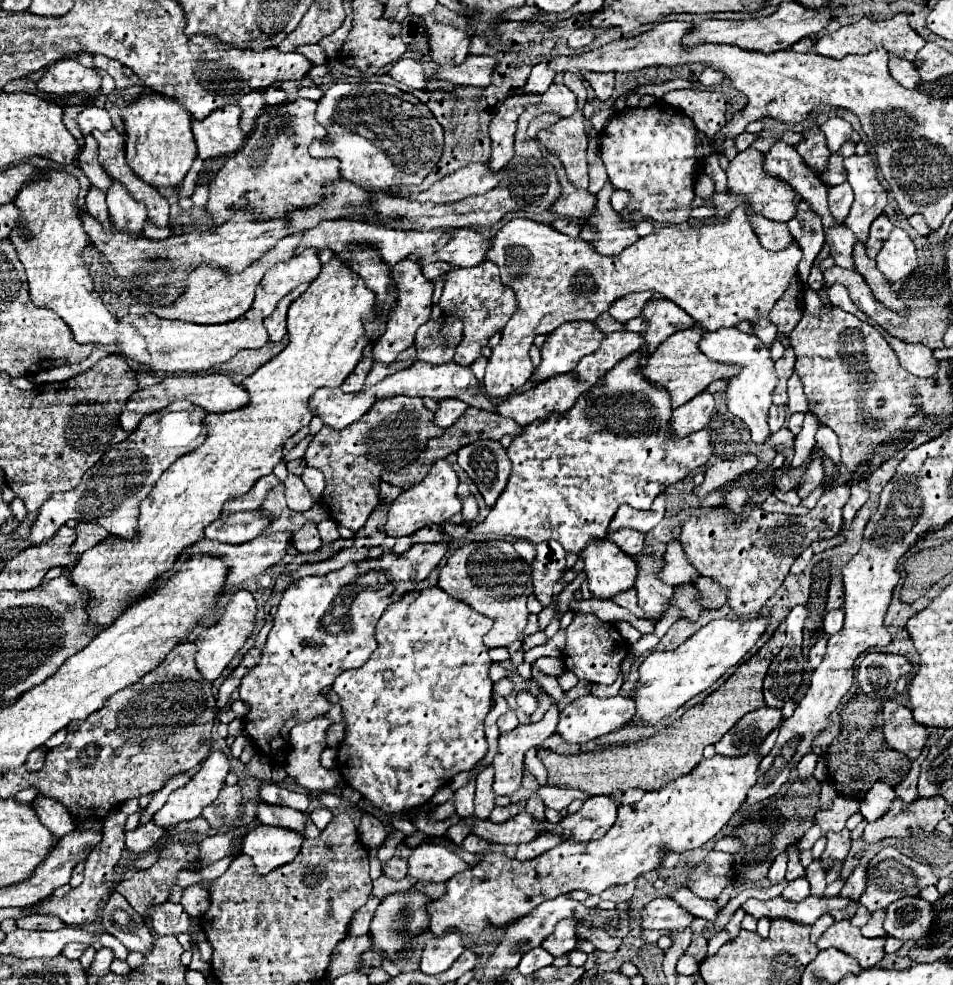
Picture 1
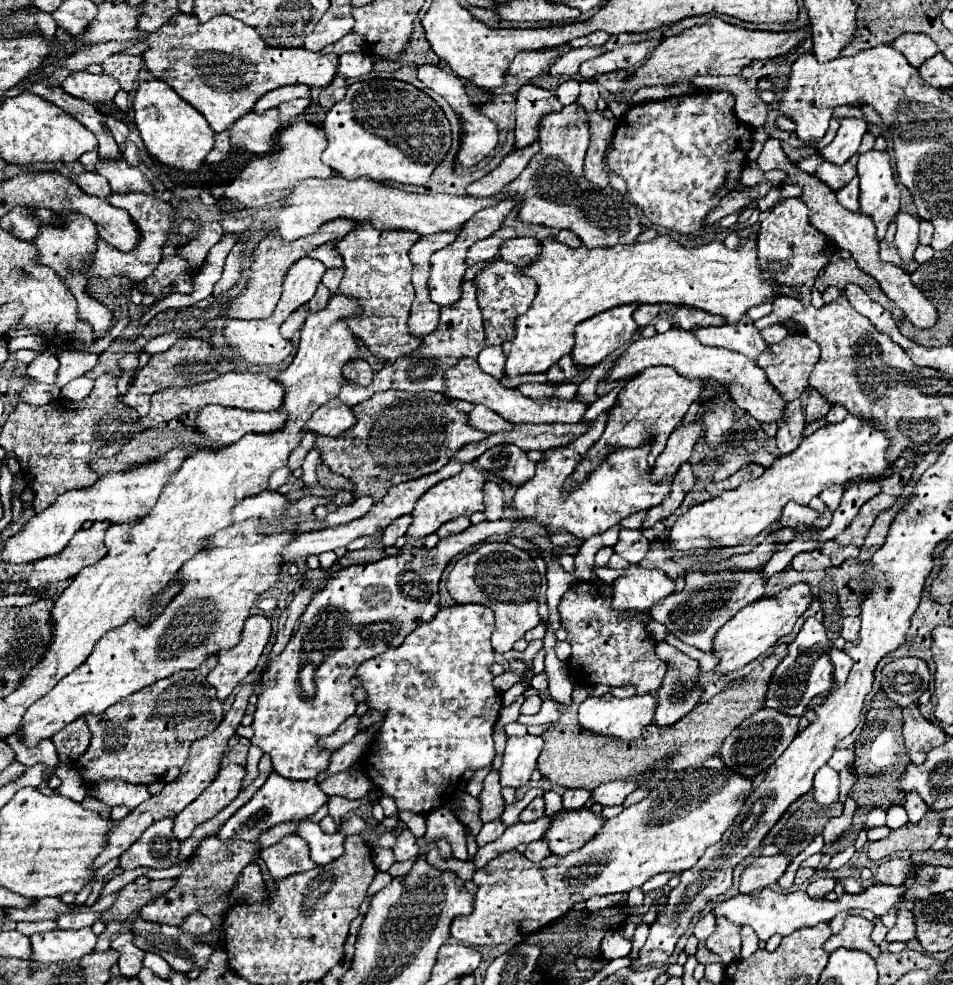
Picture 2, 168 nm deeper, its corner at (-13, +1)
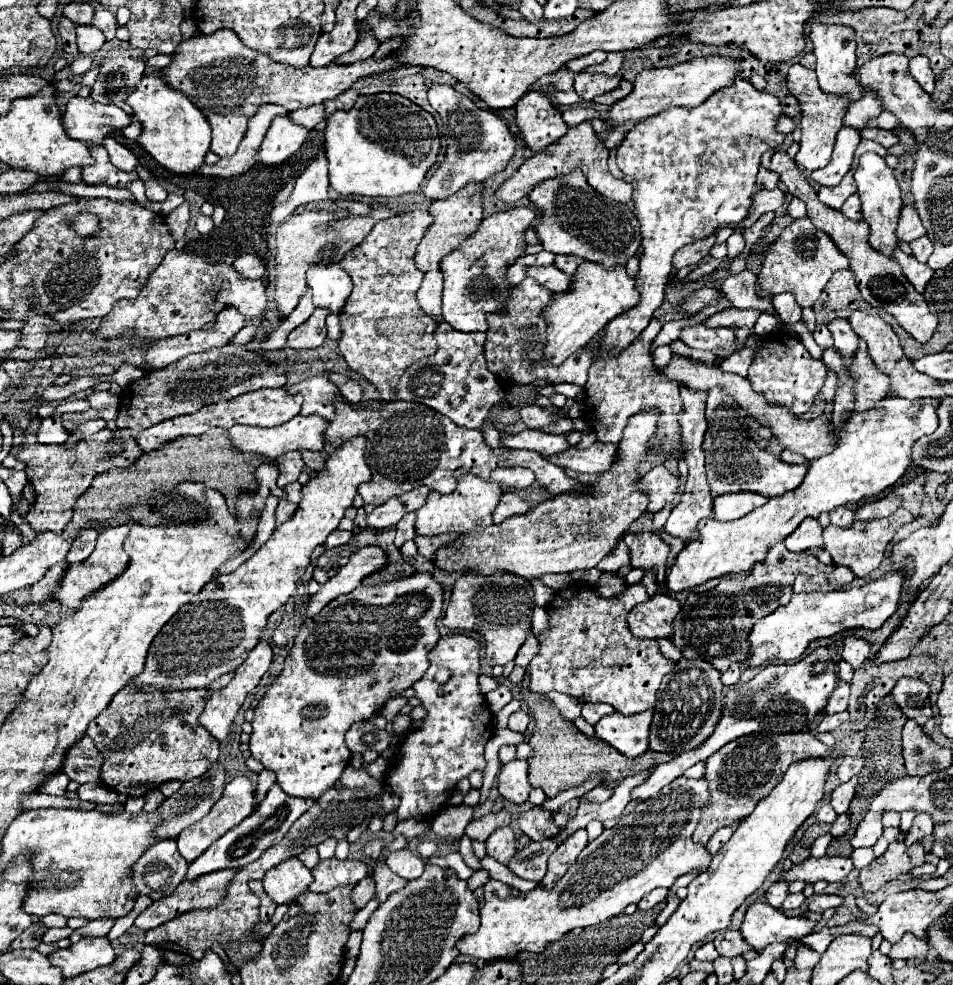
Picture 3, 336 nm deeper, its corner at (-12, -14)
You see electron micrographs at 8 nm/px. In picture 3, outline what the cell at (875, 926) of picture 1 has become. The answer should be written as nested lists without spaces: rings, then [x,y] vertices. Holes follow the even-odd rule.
[[[904,934],[900,942],[896,942],[890,950],[890,958],[904,958],[904,960],[910,960],[910,958],[926,958],[928,954],[928,944],[926,940],[922,938],[916,938],[914,934]]]

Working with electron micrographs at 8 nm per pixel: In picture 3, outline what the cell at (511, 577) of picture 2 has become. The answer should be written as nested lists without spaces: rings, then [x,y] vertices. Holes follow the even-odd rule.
[[[468,572],[454,584],[450,604],[442,624],[450,630],[474,630],[484,636],[486,662],[490,666],[512,662],[518,648],[530,634],[530,620],[534,608],[534,590],[530,580],[510,576],[510,572],[494,572],[490,576],[474,576]]]

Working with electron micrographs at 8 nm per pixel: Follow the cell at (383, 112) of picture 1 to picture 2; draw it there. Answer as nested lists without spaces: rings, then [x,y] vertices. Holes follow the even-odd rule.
[[[367,79],[349,85],[345,99],[335,103],[327,113],[323,131],[329,139],[323,161],[345,179],[369,177],[373,181],[423,185],[451,147],[451,127],[441,107],[421,89],[395,79]]]

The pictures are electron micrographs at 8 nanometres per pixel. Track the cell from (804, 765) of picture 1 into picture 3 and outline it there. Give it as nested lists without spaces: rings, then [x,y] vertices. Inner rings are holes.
[[[824,802],[824,804],[820,806],[820,810],[816,812],[816,822],[822,822],[822,824],[834,824],[834,820],[836,820],[834,808],[830,806],[830,802]]]

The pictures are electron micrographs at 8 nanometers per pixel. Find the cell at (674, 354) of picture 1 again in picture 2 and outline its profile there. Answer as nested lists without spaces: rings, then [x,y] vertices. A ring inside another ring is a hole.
[[[651,367],[645,369],[641,375],[633,377],[617,395],[617,403],[615,407],[609,411],[609,419],[607,419],[607,427],[605,433],[599,437],[599,441],[589,449],[587,457],[579,463],[579,467],[575,469],[575,473],[567,479],[565,483],[565,491],[573,489],[575,485],[579,485],[583,479],[587,479],[593,471],[597,469],[597,465],[617,447],[639,447],[639,445],[649,445],[651,453],[647,457],[649,467],[653,469],[655,459],[661,455],[661,451],[665,449],[665,443],[669,439],[669,435],[673,433],[673,429],[679,425],[679,421],[685,417],[687,409],[691,407],[691,403],[699,397],[699,393],[703,391],[703,383],[695,381],[695,379],[685,379],[679,377],[679,373],[675,373],[675,369],[667,369],[667,367]]]

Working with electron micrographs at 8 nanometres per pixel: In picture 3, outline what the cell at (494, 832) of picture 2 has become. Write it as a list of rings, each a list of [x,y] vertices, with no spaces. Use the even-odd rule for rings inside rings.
[[[498,828],[498,830],[486,840],[486,852],[488,852],[488,856],[492,856],[494,860],[506,864],[506,860],[510,860],[510,856],[514,856],[514,852],[516,852],[514,832],[512,832],[510,828]]]

